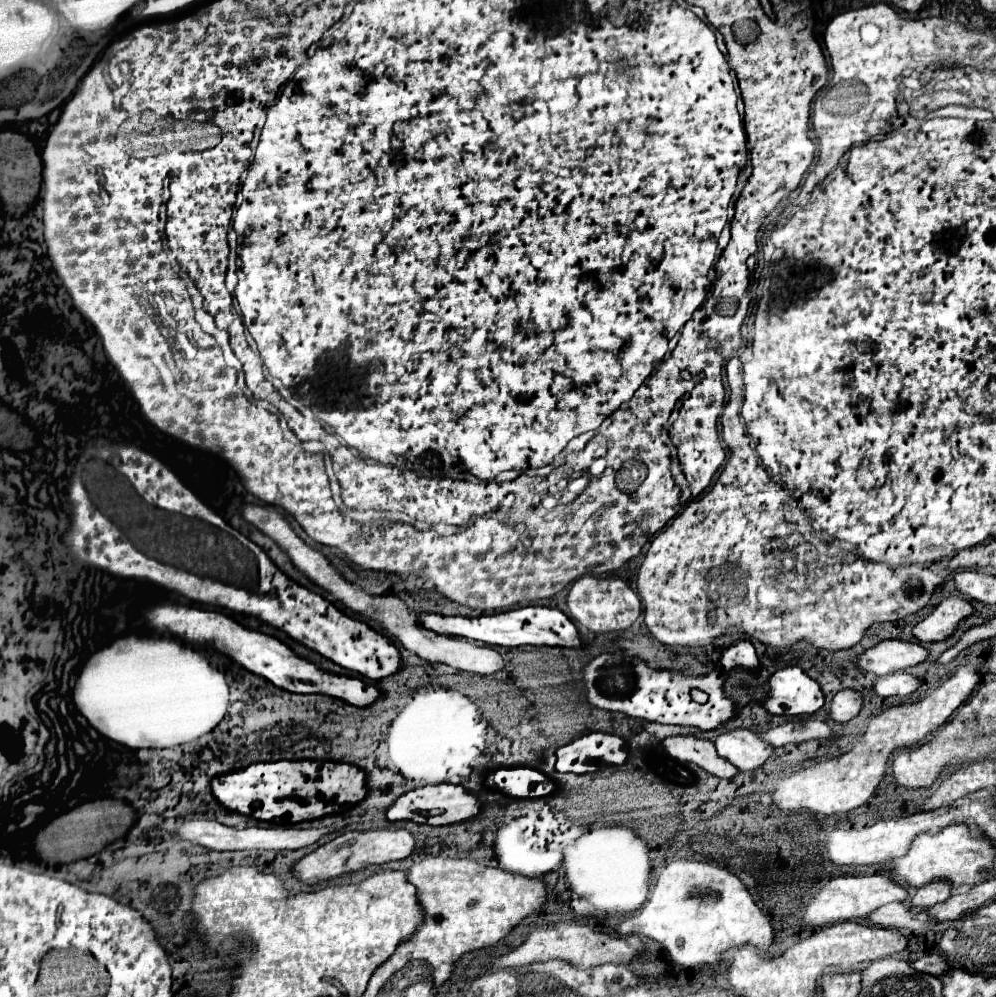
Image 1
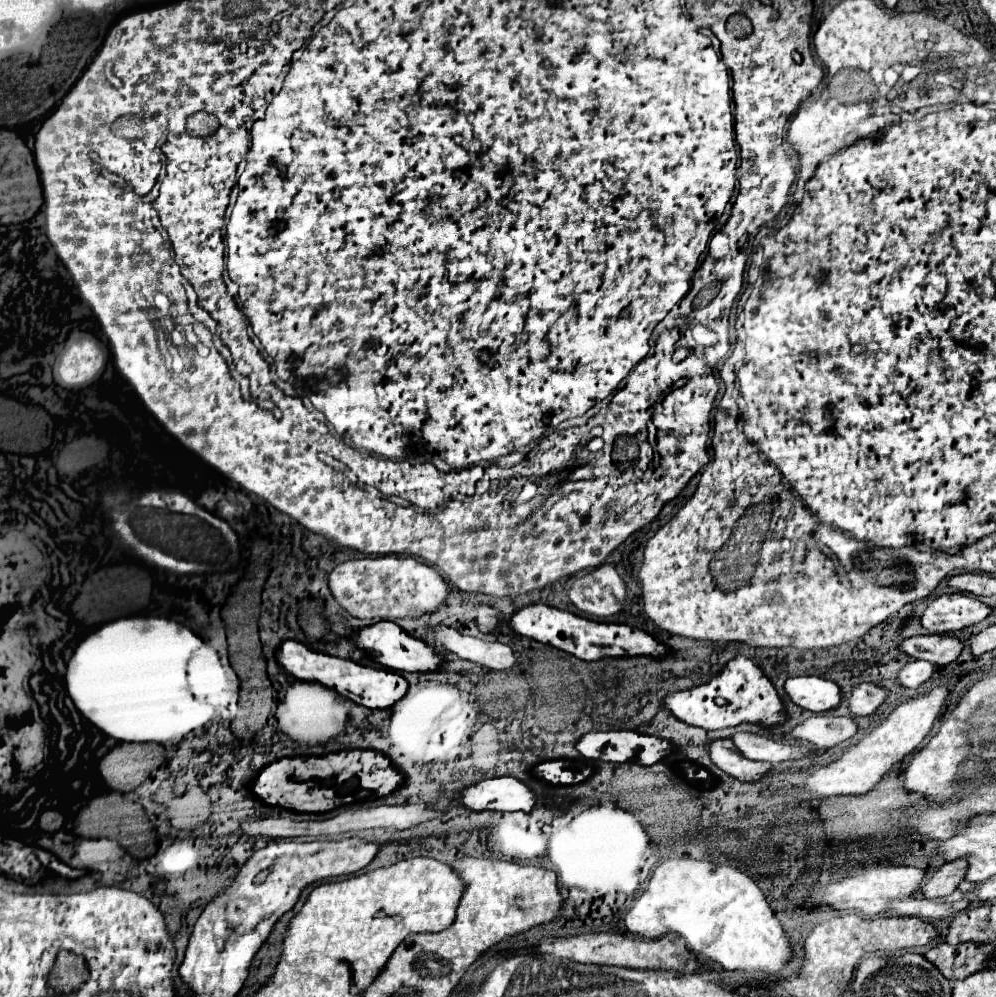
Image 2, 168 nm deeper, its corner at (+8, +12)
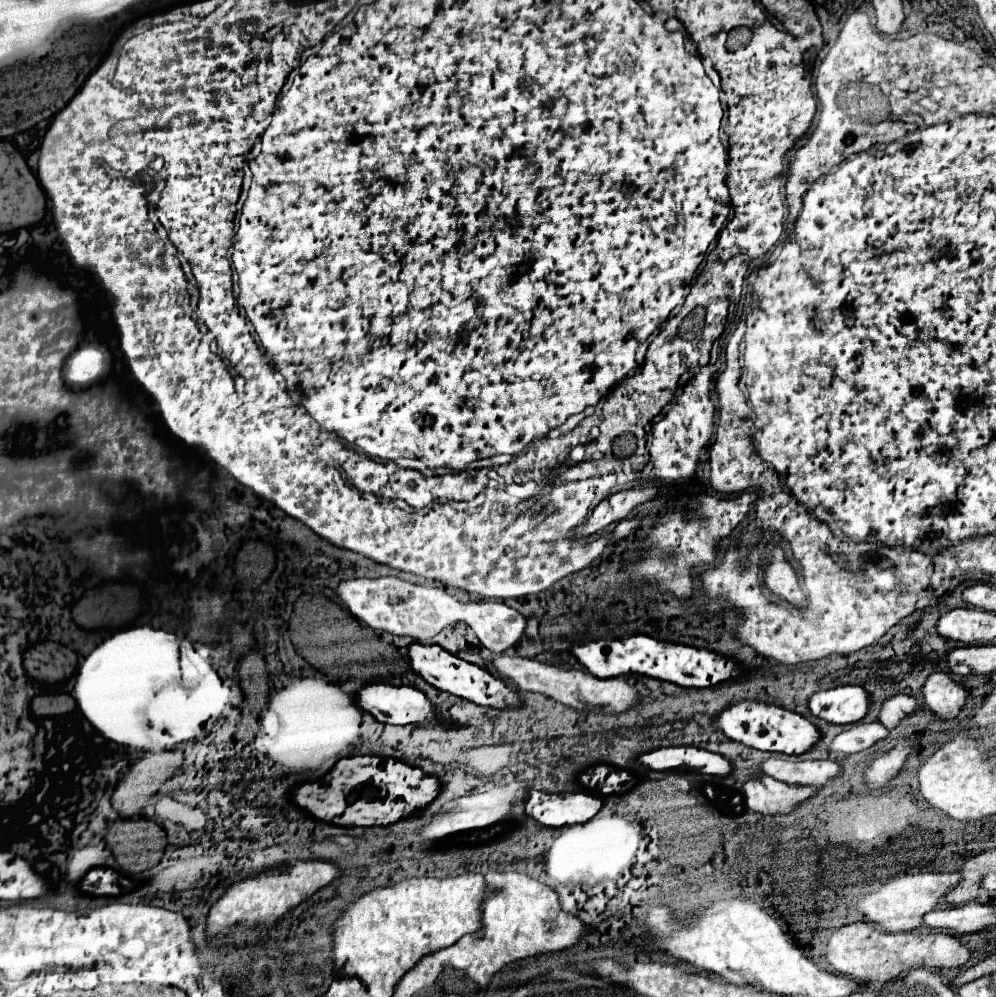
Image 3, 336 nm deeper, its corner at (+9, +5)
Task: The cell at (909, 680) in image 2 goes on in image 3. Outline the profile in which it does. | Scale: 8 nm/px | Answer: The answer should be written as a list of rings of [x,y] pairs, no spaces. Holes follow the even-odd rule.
[[[932,673],[922,685],[922,697],[926,707],[936,711],[942,719],[952,719],[962,709],[966,701],[966,691],[946,673]]]

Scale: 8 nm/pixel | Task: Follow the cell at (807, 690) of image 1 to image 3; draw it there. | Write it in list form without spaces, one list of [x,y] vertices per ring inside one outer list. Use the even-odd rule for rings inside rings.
[[[842,685],[826,691],[816,691],[808,699],[812,715],[828,723],[854,723],[860,721],[868,711],[868,693],[856,685]]]

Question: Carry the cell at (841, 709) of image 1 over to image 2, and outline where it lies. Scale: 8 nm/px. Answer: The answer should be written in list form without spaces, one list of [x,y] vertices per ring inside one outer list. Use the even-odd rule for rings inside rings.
[[[859,684],[849,696],[849,710],[855,716],[875,714],[877,708],[887,700],[889,690],[877,684]]]

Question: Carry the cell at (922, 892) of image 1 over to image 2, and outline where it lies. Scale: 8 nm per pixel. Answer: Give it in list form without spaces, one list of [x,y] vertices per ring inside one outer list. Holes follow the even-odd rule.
[[[957,858],[947,862],[941,870],[937,870],[933,874],[933,878],[929,878],[923,886],[923,896],[925,898],[941,898],[941,896],[949,896],[957,890],[957,886],[965,880],[969,862],[967,858]]]

